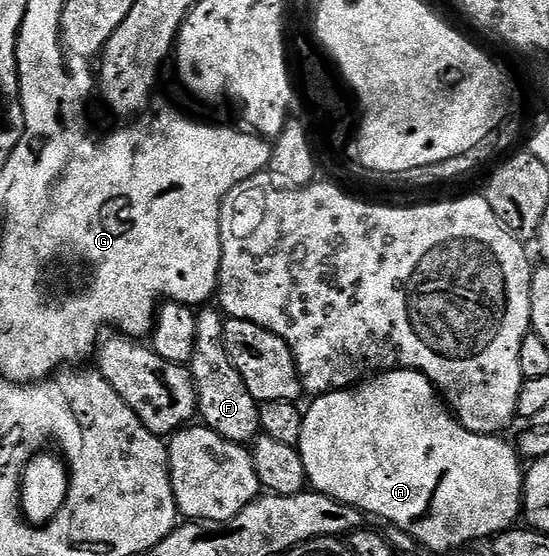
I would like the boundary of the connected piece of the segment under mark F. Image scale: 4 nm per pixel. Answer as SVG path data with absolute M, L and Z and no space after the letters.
M202 309L196 320L195 354L189 363L190 376L197 387L197 409L202 423L233 444L252 443L260 433L260 403L254 398L239 370L235 369L225 346L224 317L218 310Z

